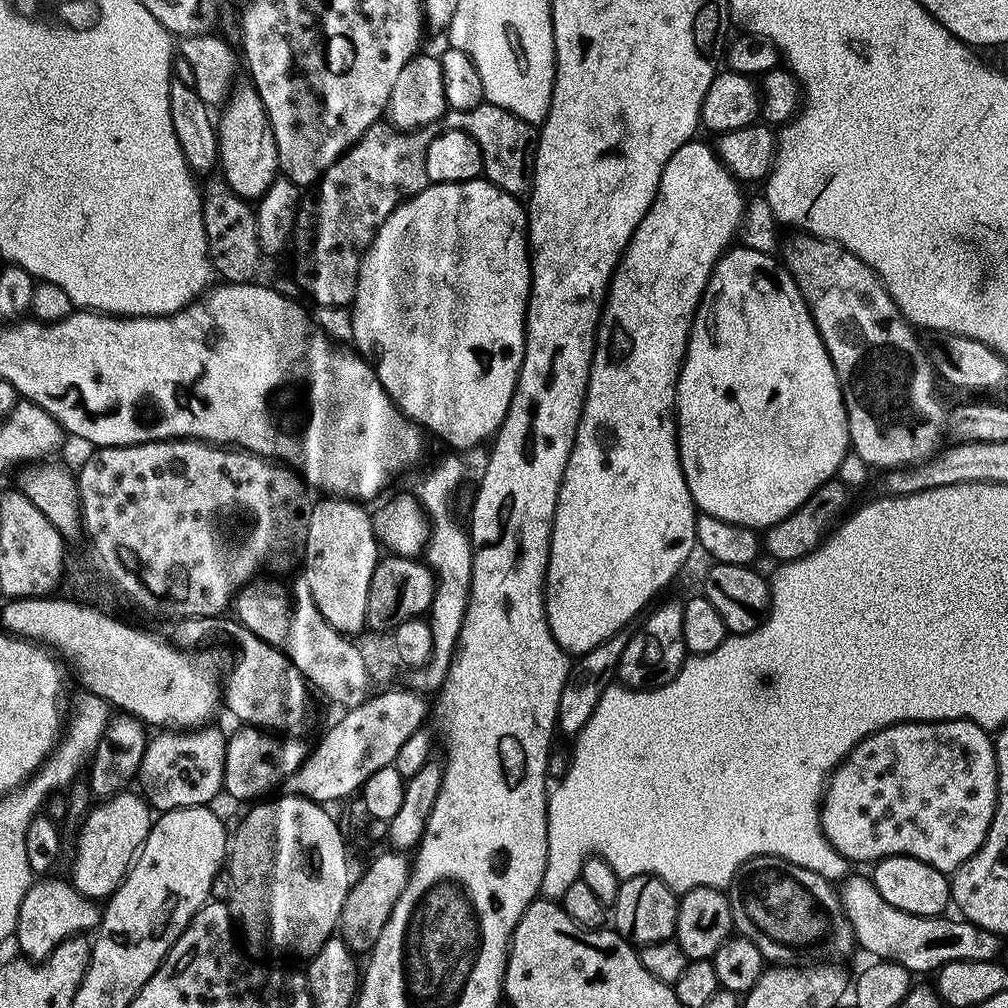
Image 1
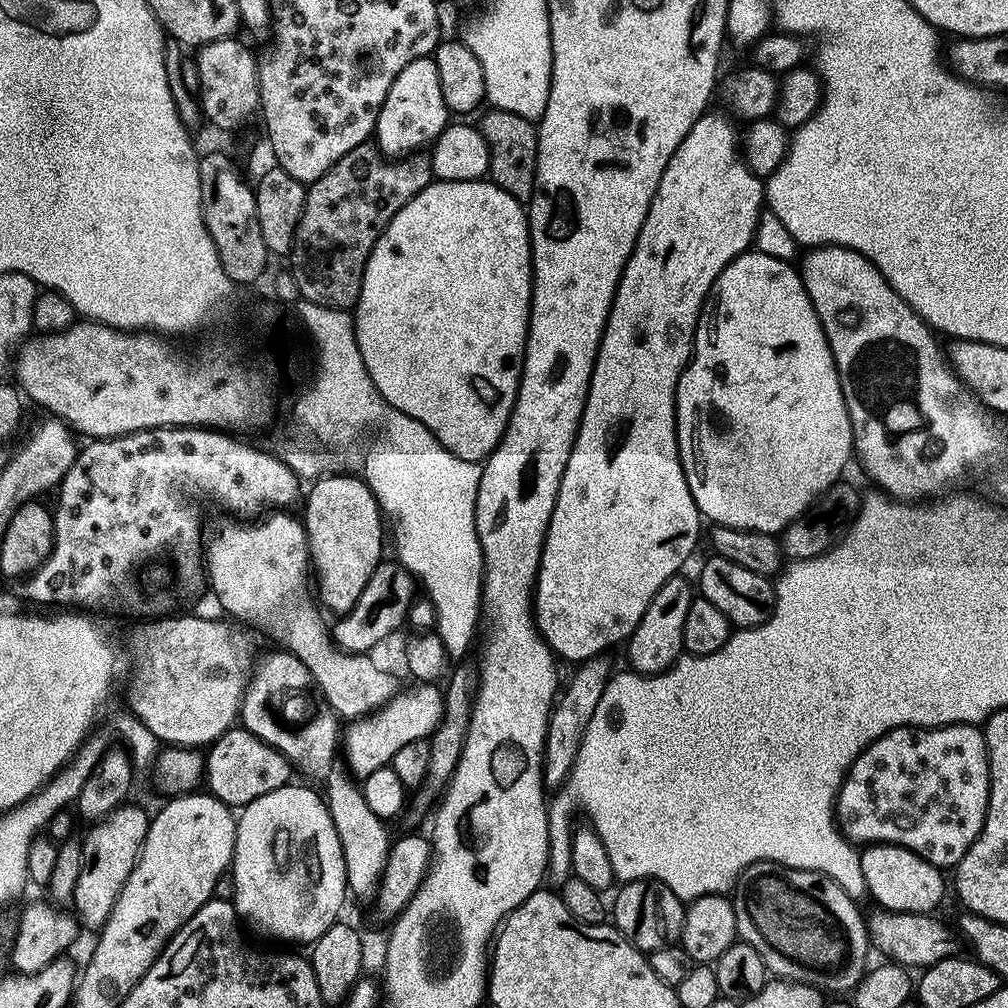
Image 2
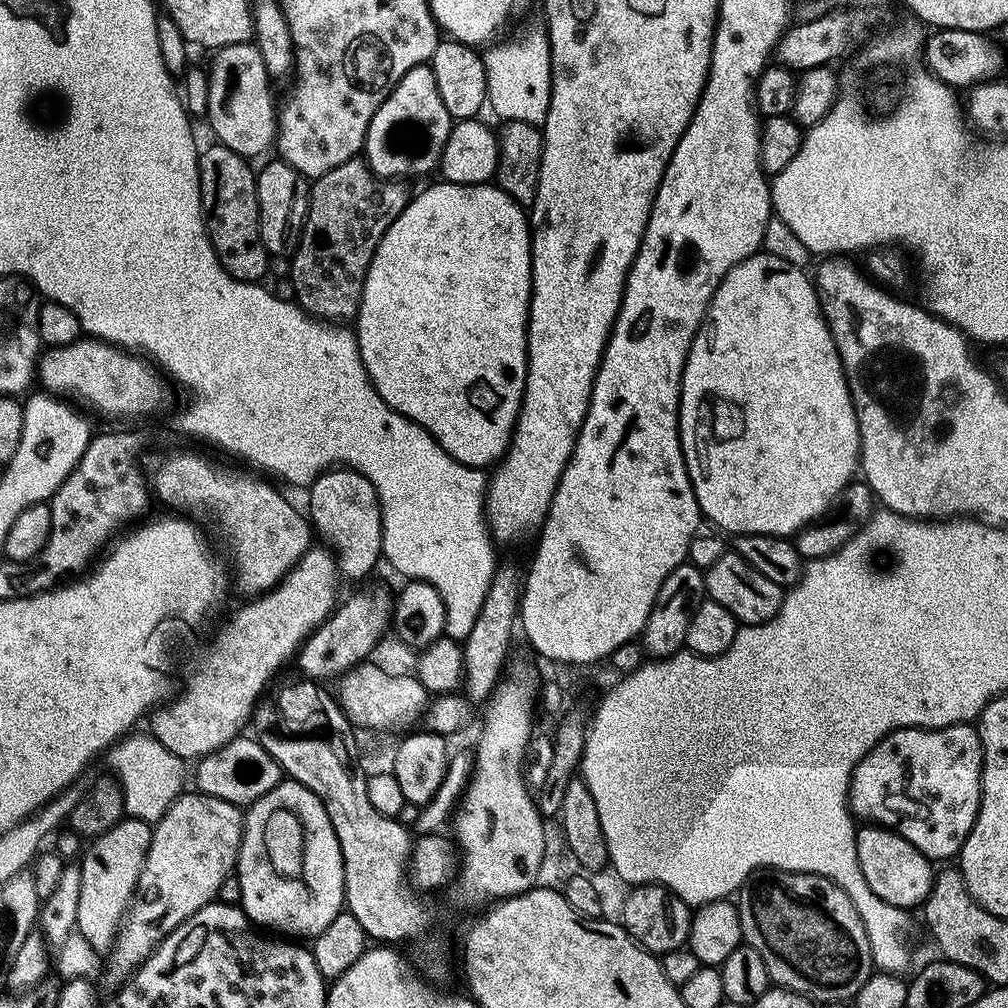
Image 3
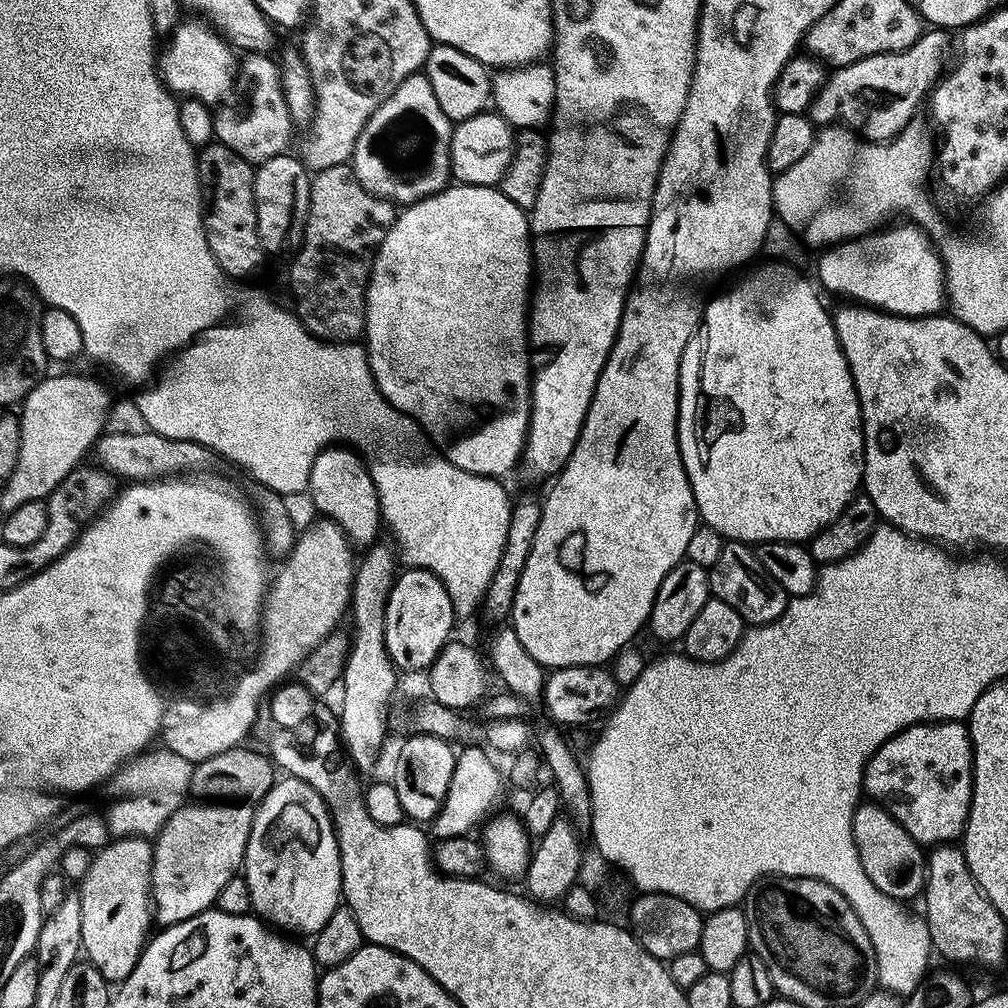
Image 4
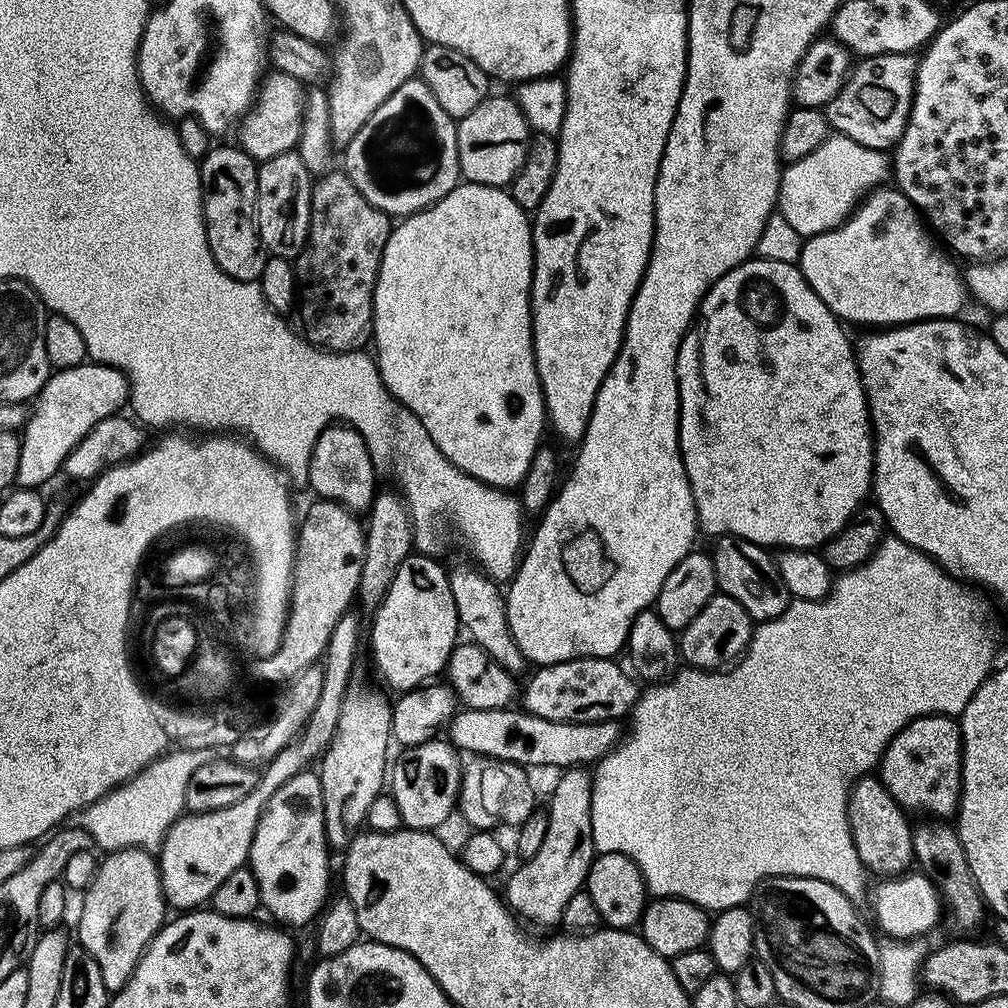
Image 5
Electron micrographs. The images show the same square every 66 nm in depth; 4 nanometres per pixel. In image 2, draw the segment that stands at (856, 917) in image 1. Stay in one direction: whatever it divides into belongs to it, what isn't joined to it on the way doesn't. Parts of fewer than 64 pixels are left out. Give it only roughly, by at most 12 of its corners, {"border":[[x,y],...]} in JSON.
{"border":[[927,913],[867,921],[869,941],[901,967],[959,953],[957,931]]}

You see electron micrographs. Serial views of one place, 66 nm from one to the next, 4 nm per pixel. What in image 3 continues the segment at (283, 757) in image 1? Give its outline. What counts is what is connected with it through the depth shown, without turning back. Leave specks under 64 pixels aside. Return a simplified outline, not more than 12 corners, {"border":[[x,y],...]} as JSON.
{"border":[[241,734],[203,757],[195,787],[251,806],[282,782],[278,761]]}

